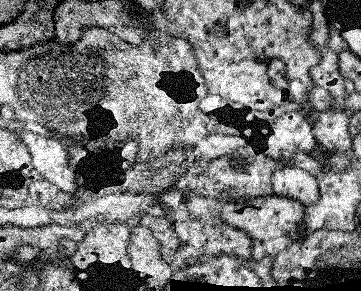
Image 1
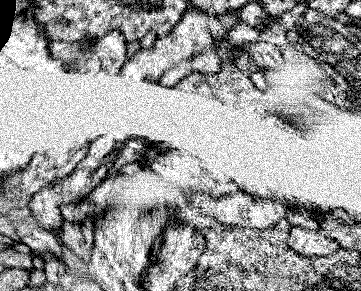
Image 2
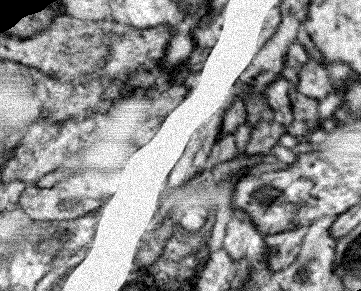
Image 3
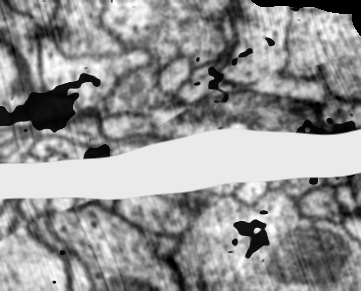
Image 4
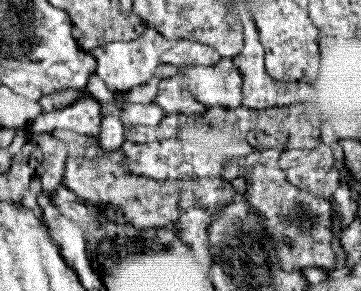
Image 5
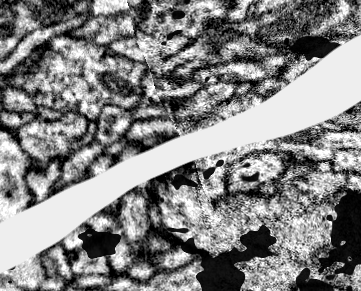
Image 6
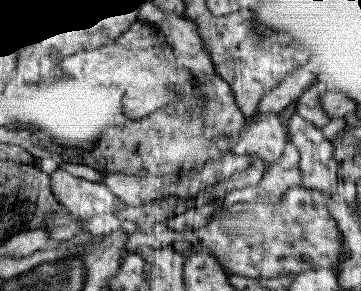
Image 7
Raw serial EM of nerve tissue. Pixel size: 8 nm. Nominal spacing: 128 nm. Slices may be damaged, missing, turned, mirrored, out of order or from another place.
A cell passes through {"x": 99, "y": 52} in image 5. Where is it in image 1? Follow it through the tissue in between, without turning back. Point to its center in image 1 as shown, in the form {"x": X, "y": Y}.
{"x": 293, "y": 182}

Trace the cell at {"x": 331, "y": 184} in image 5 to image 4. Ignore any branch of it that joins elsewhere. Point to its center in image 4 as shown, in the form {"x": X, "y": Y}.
{"x": 318, "y": 204}

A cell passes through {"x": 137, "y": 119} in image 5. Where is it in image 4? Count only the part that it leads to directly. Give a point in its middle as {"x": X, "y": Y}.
{"x": 119, "y": 128}

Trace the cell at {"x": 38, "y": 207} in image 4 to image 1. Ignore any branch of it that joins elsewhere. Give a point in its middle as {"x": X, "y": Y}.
{"x": 319, "y": 98}

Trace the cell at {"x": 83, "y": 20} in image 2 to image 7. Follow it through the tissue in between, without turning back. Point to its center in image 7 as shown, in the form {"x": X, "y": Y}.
{"x": 257, "y": 241}

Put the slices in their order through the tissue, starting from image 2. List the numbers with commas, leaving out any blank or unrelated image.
2, 6, 3, 7, 1, 4, 5

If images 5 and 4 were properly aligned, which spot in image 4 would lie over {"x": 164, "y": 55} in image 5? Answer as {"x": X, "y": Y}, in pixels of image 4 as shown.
{"x": 129, "y": 68}

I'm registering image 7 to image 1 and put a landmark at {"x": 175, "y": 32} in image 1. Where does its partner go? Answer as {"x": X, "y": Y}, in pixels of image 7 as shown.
{"x": 189, "y": 55}

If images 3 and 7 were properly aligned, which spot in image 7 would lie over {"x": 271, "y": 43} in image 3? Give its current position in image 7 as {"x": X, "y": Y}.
{"x": 288, "y": 73}

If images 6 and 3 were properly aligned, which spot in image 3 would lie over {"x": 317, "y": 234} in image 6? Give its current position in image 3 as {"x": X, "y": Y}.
{"x": 44, "y": 107}

